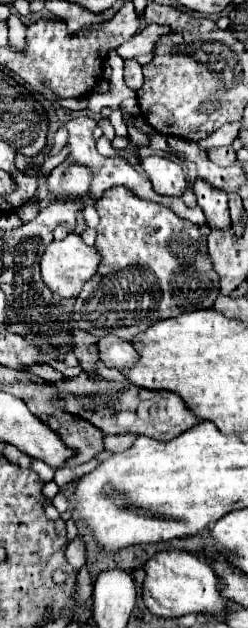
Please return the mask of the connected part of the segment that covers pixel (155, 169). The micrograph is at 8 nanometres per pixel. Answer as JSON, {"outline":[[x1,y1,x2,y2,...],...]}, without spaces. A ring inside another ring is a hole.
{"outline":[[148,156,140,162,140,166,148,172,152,186,158,194,182,196,186,192,188,182,184,176,184,168,178,162,162,156]]}

